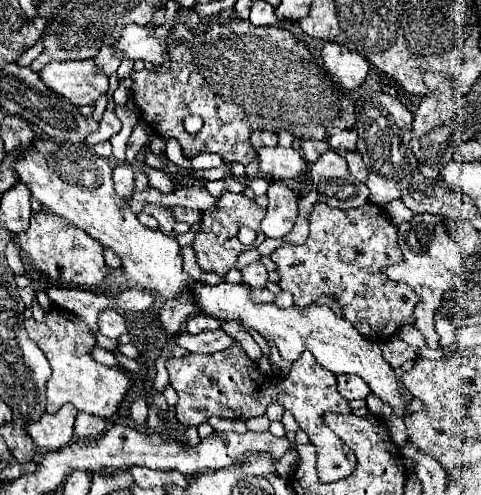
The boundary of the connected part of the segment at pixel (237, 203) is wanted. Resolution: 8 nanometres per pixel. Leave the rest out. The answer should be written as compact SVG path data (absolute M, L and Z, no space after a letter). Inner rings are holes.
M225 191L225 193L217 199L217 209L211 209L211 211L203 213L199 233L195 235L193 249L195 249L199 267L201 267L205 273L227 275L229 269L235 267L239 253L247 251L247 249L255 249L255 247L259 247L261 241L265 239L263 231L259 229L259 223L261 223L263 217L265 217L265 209L261 209L255 201L249 201L245 195L235 195L235 193ZM243 225L245 225L245 227L251 227L251 229L257 231L257 239L255 239L255 243L249 245L249 247L241 245L239 239L237 239L237 231L239 231L239 227L243 227Z

